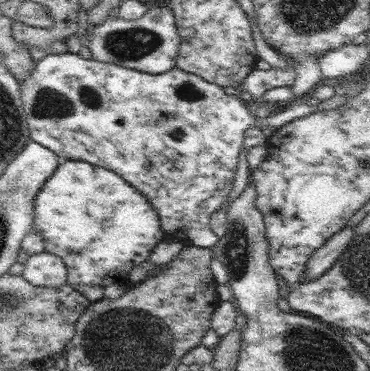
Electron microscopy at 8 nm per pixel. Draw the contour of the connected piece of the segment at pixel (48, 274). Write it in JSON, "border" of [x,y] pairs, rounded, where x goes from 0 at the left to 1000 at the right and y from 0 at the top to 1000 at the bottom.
{"border":[[[122,674],[84,685],[65,709],[62,749],[89,771],[154,774],[181,763],[184,733],[168,695]]]}

